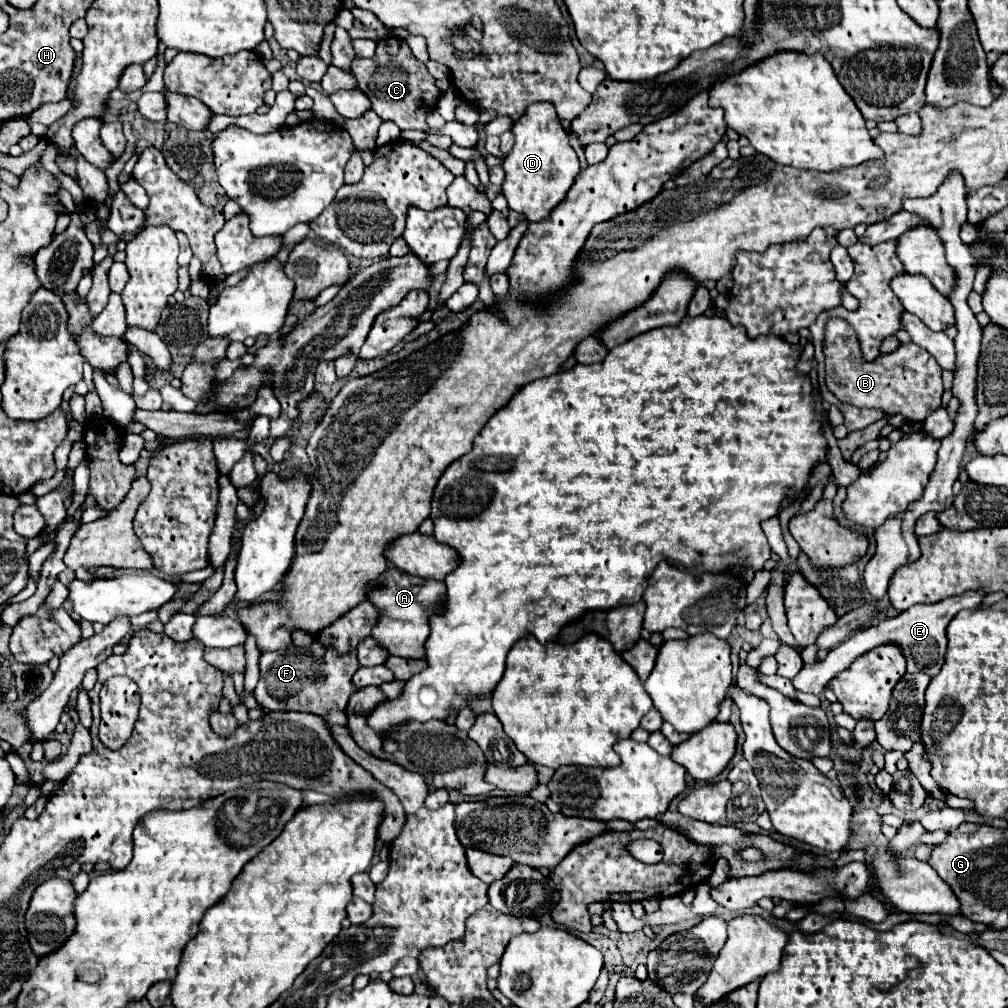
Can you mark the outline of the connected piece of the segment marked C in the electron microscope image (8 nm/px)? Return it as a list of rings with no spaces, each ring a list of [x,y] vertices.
[[[391,37],[387,41],[379,41],[375,57],[355,57],[351,71],[359,81],[359,89],[371,99],[373,111],[383,121],[393,121],[399,129],[427,129],[425,117],[427,113],[431,113],[431,109],[435,109],[439,89],[435,87],[435,79],[431,77],[427,67],[415,59],[415,55],[403,39]]]

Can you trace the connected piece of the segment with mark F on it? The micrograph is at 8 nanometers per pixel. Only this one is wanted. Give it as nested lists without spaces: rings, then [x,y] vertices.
[[[315,639],[311,647],[303,649],[303,653],[261,653],[259,669],[261,679],[255,687],[255,699],[265,711],[307,711],[323,717],[329,723],[347,725],[347,699],[357,691],[351,683],[351,677],[359,669],[357,655],[353,651],[341,655],[331,647],[323,647],[319,639]]]

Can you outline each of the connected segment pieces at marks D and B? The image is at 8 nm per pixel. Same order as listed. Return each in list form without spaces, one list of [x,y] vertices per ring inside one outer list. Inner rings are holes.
[[[551,103],[529,105],[525,115],[513,125],[513,133],[515,145],[503,161],[503,195],[509,201],[509,209],[523,213],[527,221],[543,221],[571,189],[579,173],[577,153],[571,149],[569,133],[559,125],[559,117]]]
[[[829,319],[825,325],[825,341],[823,341],[823,353],[825,353],[825,381],[829,391],[835,393],[835,397],[843,403],[857,405],[857,407],[877,407],[885,413],[899,413],[905,415],[911,423],[923,421],[927,415],[931,415],[941,405],[941,367],[937,367],[931,354],[919,345],[912,342],[902,344],[897,351],[883,355],[875,359],[873,363],[864,361],[855,331],[845,319]]]

